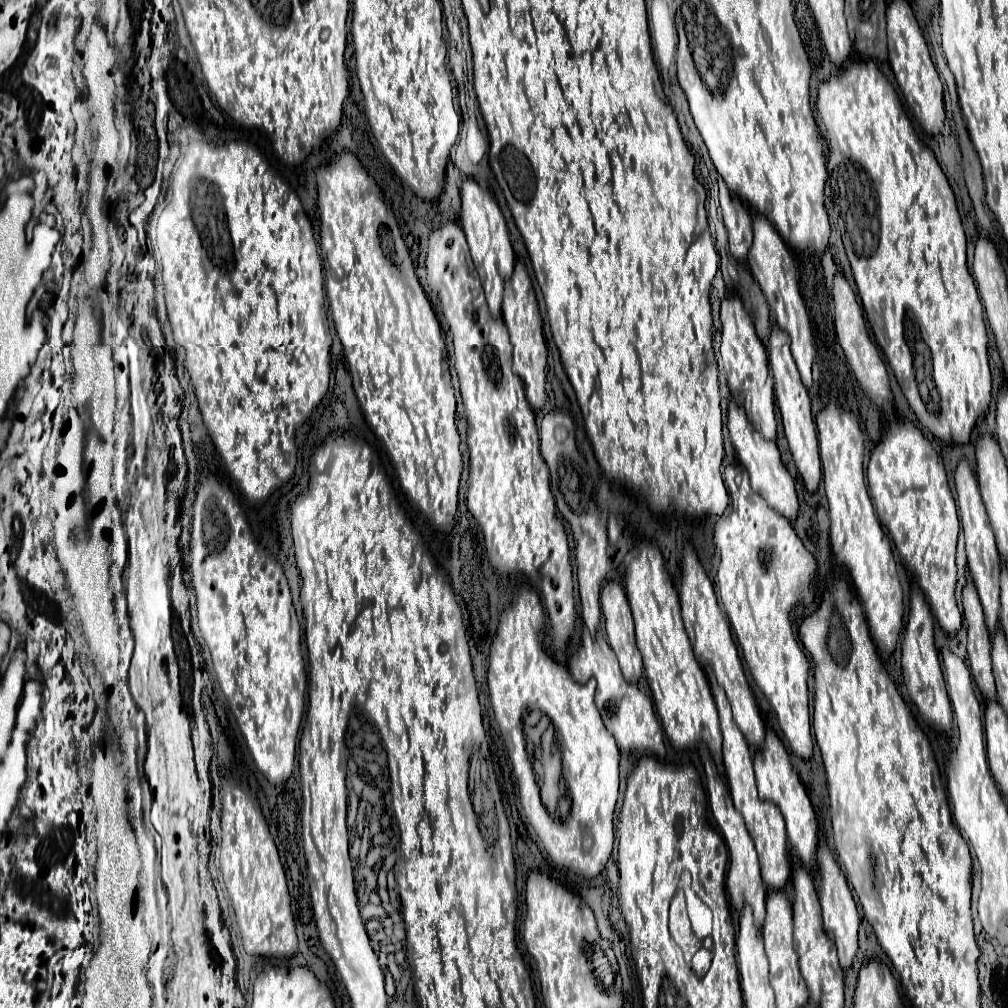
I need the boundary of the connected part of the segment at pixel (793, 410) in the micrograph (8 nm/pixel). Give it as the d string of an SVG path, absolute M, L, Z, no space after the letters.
M773 326L773 330L771 330L767 350L769 350L769 366L773 372L773 380L775 380L775 402L781 410L781 420L783 420L785 436L789 442L789 450L793 454L793 460L799 468L799 474L801 474L807 490L815 492L819 486L819 480L821 480L821 456L819 456L817 428L815 428L813 414L811 414L811 398L807 394L807 388L801 382L799 370L797 370L795 360L793 360L790 338L777 326Z

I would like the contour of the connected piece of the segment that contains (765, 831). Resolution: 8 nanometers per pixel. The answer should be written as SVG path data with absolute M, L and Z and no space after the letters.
M705 668L705 674L709 678L709 684L711 684L717 708L719 708L719 720L721 720L721 732L723 732L723 764L725 764L725 776L727 776L727 786L729 786L733 804L743 814L747 830L749 830L749 834L751 834L751 838L755 842L755 848L757 848L757 854L759 854L759 862L761 862L763 882L767 884L767 888L781 890L789 882L789 874L791 874L789 860L787 860L787 836L785 836L783 814L779 812L779 808L775 808L775 804L759 800L749 746L747 746L747 742L745 742L739 726L733 720L731 706L727 702L727 696L723 696L723 692L719 690L719 684L715 680L713 670Z

